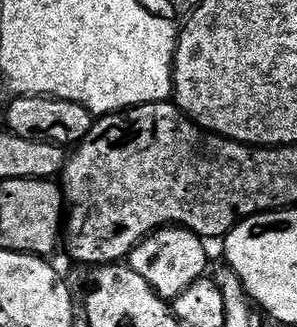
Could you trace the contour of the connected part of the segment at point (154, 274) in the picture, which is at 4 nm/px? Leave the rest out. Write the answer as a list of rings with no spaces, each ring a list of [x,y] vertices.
[[[179,225],[159,227],[128,254],[126,263],[134,273],[138,273],[138,277],[142,277],[142,281],[146,281],[146,285],[150,285],[158,297],[171,301],[186,293],[194,281],[209,274],[208,247],[209,244],[190,229]]]

